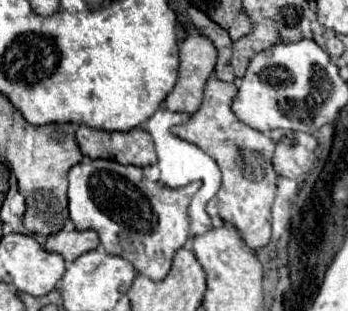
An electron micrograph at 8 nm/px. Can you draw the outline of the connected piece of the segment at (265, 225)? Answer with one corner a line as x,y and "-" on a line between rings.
216,77
208,79
204,89
204,101
192,117
172,127
172,133
198,145
210,157
216,159
222,171
222,187
216,197
208,203
208,213
222,217
226,223
232,223
248,247
260,249
270,241
270,207
276,197
276,171
272,169
274,141
264,133
242,123
230,109
230,103
236,95
234,83
224,83

